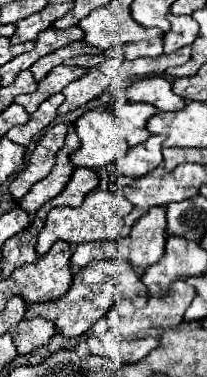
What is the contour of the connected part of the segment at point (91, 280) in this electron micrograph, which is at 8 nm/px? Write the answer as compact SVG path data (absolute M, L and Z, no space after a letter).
M105 259L105 261L95 261L83 267L75 277L69 287L69 291L57 299L57 301L45 301L45 303L33 303L27 307L25 317L43 317L55 323L57 331L65 335L67 339L77 339L85 335L93 323L103 317L115 303L121 299L133 299L133 297L149 297L147 287L141 283L139 273L133 269L133 265L125 259Z

